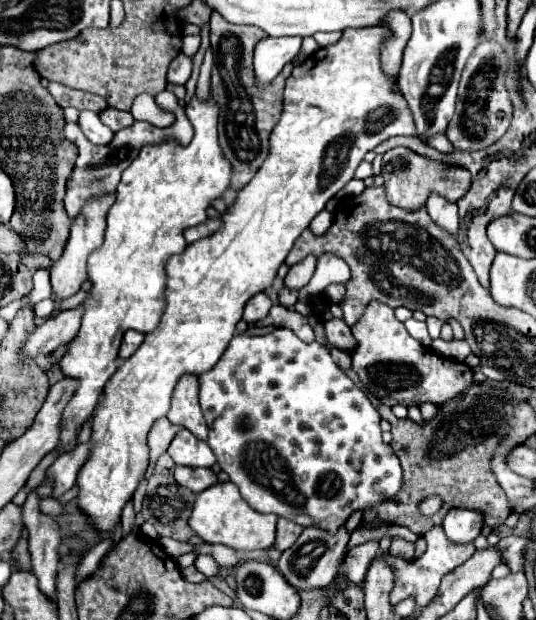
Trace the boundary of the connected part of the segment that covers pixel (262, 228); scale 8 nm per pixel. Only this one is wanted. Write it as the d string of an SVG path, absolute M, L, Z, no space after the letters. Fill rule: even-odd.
M384 27L346 29L338 43L324 47L320 53L312 53L302 65L294 67L286 81L284 109L278 125L272 129L270 153L264 165L238 193L232 209L222 215L222 229L204 241L188 245L184 253L174 255L168 261L166 311L158 327L144 337L138 351L108 379L92 421L90 441L94 449L78 473L78 505L100 531L114 531L120 521L122 507L134 495L138 481L144 475L144 465L148 465L146 435L156 419L166 417L178 379L186 373L202 375L218 363L236 333L236 323L242 319L246 301L272 285L300 233L308 229L310 221L352 179L364 155L394 135L416 135L414 115L402 91L398 93L398 81L380 67L380 51L388 41L388 35L390 31Z

